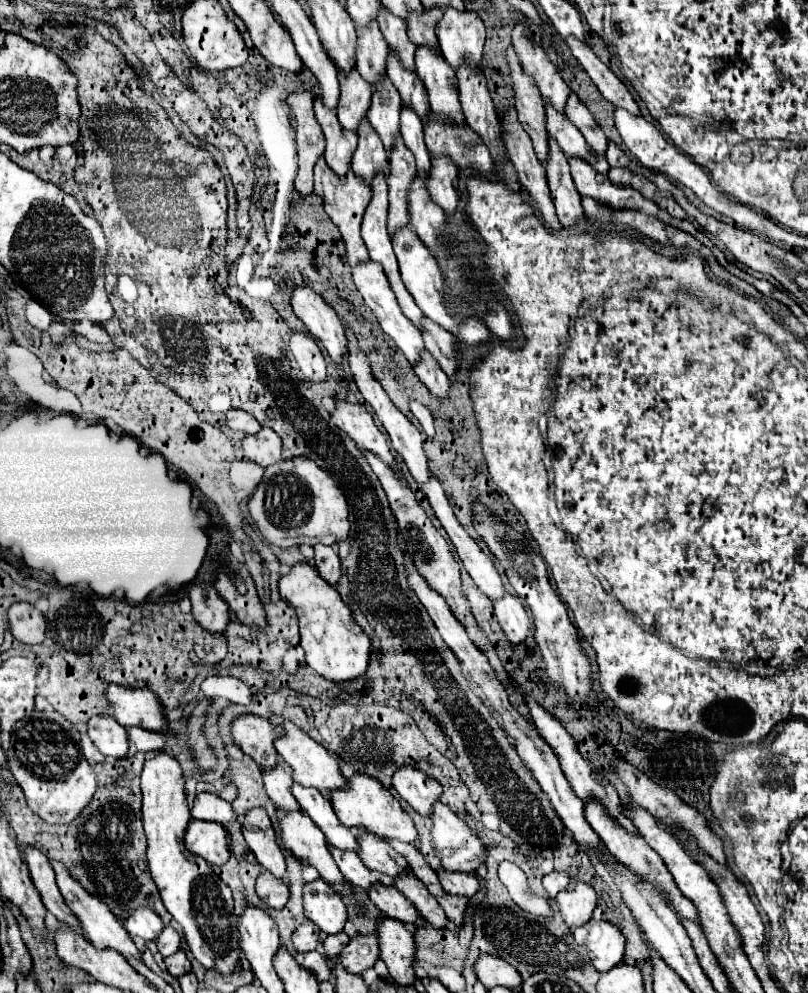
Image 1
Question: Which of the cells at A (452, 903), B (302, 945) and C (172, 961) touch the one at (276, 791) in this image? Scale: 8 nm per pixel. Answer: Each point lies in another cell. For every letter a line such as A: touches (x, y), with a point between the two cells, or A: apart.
A: apart
B: apart
C: apart

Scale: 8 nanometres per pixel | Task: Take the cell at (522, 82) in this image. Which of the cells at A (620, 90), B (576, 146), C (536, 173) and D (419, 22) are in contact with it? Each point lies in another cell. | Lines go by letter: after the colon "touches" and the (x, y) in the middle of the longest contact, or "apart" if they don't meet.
A: apart
B: touches (545, 120)
C: touches (528, 137)
D: apart

